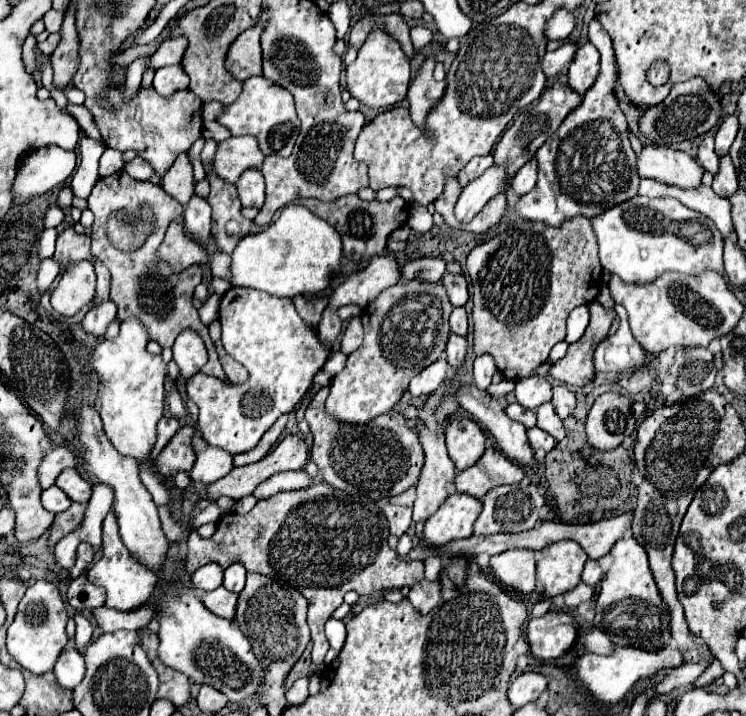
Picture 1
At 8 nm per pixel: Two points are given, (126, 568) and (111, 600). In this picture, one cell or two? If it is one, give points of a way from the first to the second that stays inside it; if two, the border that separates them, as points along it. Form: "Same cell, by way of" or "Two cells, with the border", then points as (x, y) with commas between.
Same cell, by way of (118, 582)

